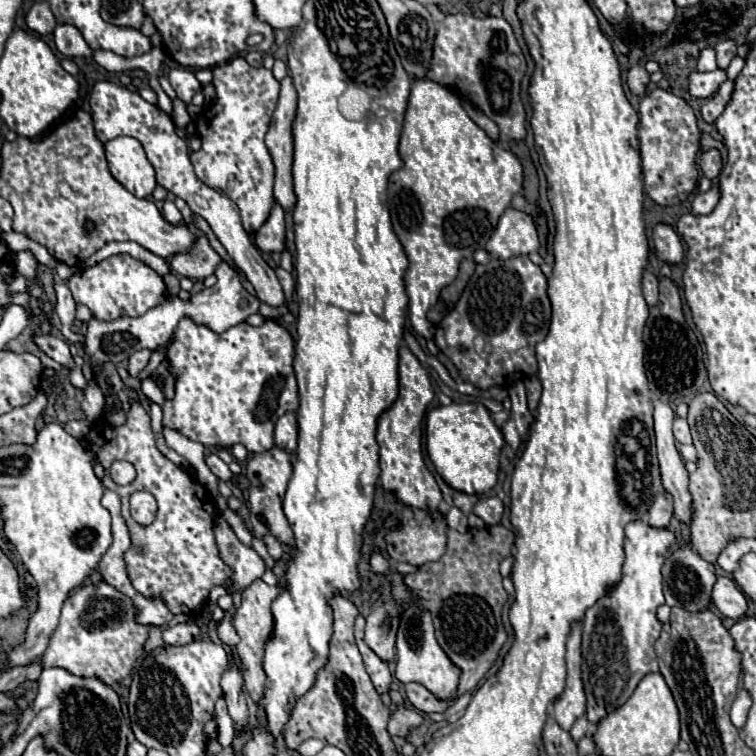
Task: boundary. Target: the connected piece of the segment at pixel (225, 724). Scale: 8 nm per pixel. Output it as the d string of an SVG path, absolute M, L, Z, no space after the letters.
M219 697L217 705L215 705L215 721L217 721L217 729L219 729L219 743L231 745L231 741L235 737L235 727L233 727L233 719L227 713L227 705L225 705L223 697Z

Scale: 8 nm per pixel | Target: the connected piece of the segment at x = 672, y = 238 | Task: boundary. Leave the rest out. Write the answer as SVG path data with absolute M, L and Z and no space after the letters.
M657 225L653 229L655 253L661 261L669 265L677 265L683 259L683 243L681 237L669 225Z

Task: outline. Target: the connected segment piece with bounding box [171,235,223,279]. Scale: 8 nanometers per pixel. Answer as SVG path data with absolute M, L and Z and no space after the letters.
M199 235L197 243L193 245L191 253L187 255L175 255L171 259L171 269L183 277L189 279L205 279L215 273L223 259L219 253L209 245L205 235Z

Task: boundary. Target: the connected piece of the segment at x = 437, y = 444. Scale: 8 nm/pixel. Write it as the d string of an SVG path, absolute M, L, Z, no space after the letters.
M451 403L447 407L435 407L427 415L425 439L435 471L449 487L467 495L483 495L493 489L499 473L499 453L505 439L481 403Z

